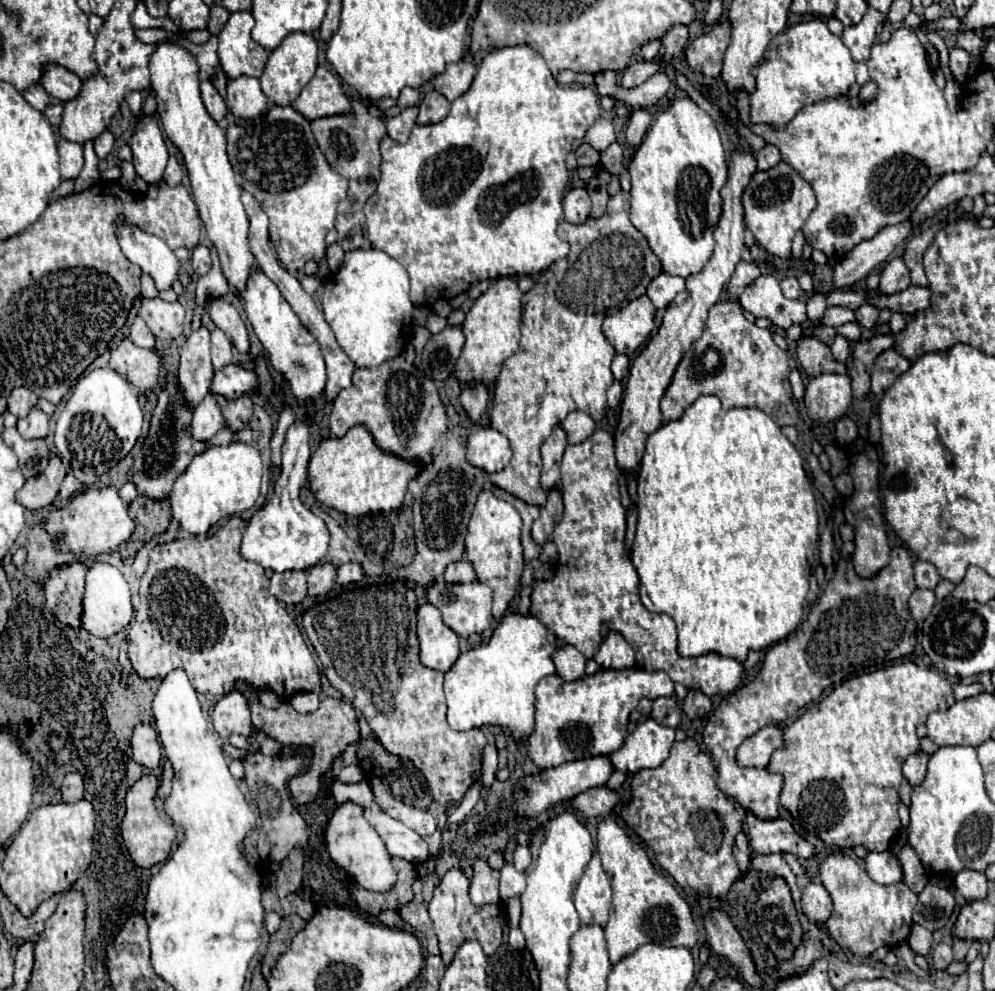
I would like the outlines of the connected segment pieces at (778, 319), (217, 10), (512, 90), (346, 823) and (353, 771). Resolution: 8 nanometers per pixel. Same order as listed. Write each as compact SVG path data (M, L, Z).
M761 275L755 279L739 297L745 311L755 317L767 317L775 325L787 329L793 323L807 321L807 311L803 301L791 301L781 293L779 281L773 275Z
M211 7L211 15L209 15L209 23L207 23L207 31L211 35L219 35L221 29L225 27L227 19L229 19L229 11L223 7Z
M515 45L503 47L487 53L479 65L479 71L469 87L467 93L457 97L451 105L449 115L433 125L415 125L407 143L397 143L389 135L381 139L381 179L377 183L377 191L365 203L365 225L363 235L371 241L371 247L387 253L395 261L399 261L411 279L411 301L417 307L429 307L439 299L453 299L459 293L467 291L475 281L495 279L505 275L533 275L547 269L555 259L567 257L569 245L557 237L557 225L563 221L563 195L569 183L569 171L565 167L565 157L571 151L571 143L581 139L585 131L595 123L599 117L599 97L595 91L587 87L563 87L555 81L547 63L543 61L541 53L537 53L529 45Z
M345 803L345 805L337 807L337 811L333 813L329 827L325 831L325 841L327 841L327 851L329 851L331 859L341 869L345 869L355 879L355 883L359 883L361 887L365 887L369 891L387 891L395 883L395 871L391 867L391 857L383 845L381 837L367 823L367 819L363 817L363 813L357 805Z
M349 765L349 767L343 767L337 775L335 775L335 781L339 783L357 783L363 779L363 773L357 765Z

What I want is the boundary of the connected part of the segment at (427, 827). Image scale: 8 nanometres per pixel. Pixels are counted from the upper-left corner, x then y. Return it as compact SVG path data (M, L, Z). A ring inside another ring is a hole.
M373 777L371 779L371 789L373 789L373 795L379 803L379 807L391 815L393 819L397 821L403 821L409 829L417 831L421 837L429 837L435 833L437 829L437 819L429 813L429 811L423 811L423 809L415 809L411 805L405 805L403 801L397 801L385 787L383 783Z

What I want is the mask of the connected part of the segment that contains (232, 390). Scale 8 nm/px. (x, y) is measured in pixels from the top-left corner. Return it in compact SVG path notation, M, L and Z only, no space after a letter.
M233 363L215 371L211 381L211 393L223 395L227 399L237 399L239 395L251 393L253 389L257 389L257 375Z

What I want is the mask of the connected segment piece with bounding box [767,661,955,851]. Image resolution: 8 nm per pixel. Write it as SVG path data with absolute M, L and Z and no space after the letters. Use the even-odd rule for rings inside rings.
M903 661L899 665L891 665L891 667L885 667L885 669L879 669L872 673L863 673L853 677L850 677L842 682L839 687L834 688L823 701L819 701L817 705L809 707L797 721L793 721L787 729L785 729L785 749L779 749L771 755L771 761L767 765L769 771L775 771L775 773L781 773L783 779L785 779L785 785L783 785L783 791L781 791L781 805L793 815L793 819L807 831L807 833L815 833L819 835L827 847L841 847L841 849L847 849L847 847L855 847L855 845L863 845L865 849L869 851L889 851L897 833L899 833L899 803L901 803L901 797L899 797L899 785L903 781L903 775L901 775L901 767L903 767L903 761L911 755L911 753L917 753L919 751L919 739L915 735L915 729L919 723L925 723L929 711L945 711L949 709L951 705L955 703L955 697L953 697L953 685L947 677L939 675L933 667L929 669L921 669L919 665L915 665L913 661Z

